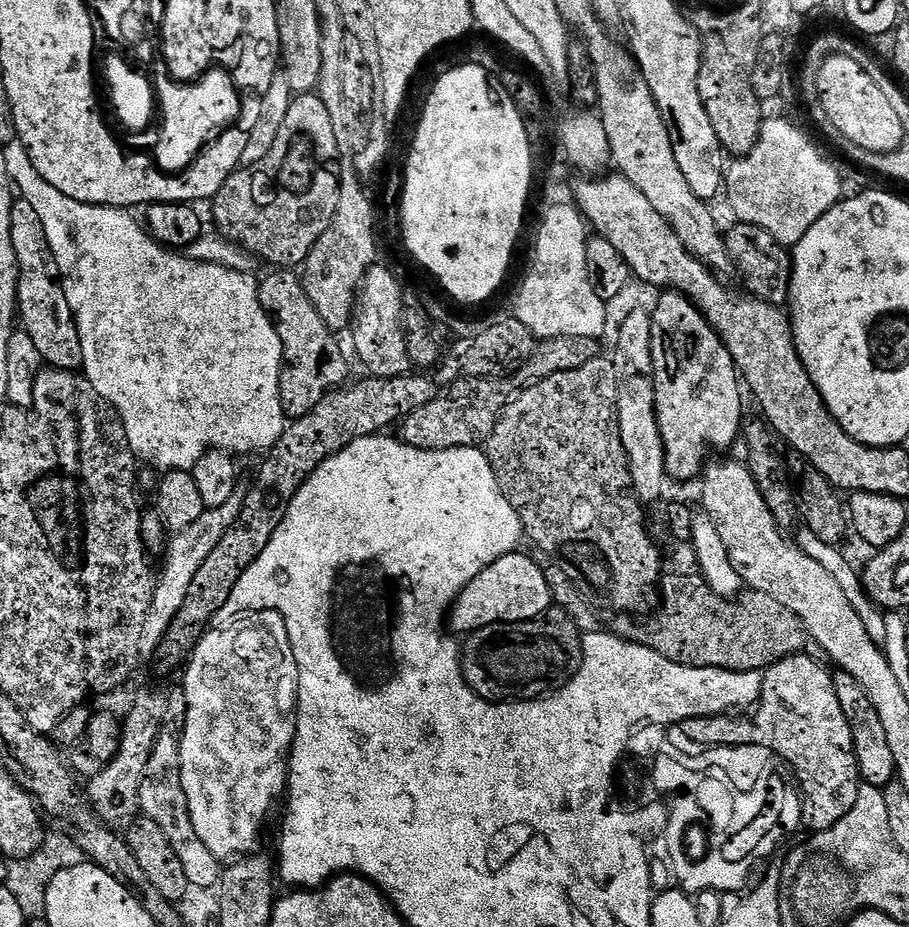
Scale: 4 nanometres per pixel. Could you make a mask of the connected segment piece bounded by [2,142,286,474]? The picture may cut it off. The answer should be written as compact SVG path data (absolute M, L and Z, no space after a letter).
M18 142L9 144L7 148L3 149L2 154L6 158L8 178L14 185L15 191L19 193L26 202L30 202L30 206L34 206L34 211L38 213L38 218L42 218L42 226L46 230L46 242L50 242L50 250L58 262L58 270L60 271L64 282L66 302L70 302L70 310L76 315L76 325L78 326L78 334L80 335L80 341L82 342L82 358L84 359L82 365L83 375L88 377L88 380L94 386L94 390L98 391L98 394L101 394L102 397L106 398L108 402L115 406L116 412L119 413L122 418L123 426L126 427L127 441L130 442L131 450L135 453L137 459L140 459L143 463L144 461L148 462L149 464L147 465L151 469L164 474L169 471L190 470L210 451L230 452L233 454L260 451L260 453L263 453L265 450L271 448L272 445L276 444L286 427L286 417L284 415L284 407L282 406L282 398L280 397L280 366L284 362L284 347L278 338L276 328L272 325L272 319L268 316L268 311L264 309L262 302L260 301L260 290L257 277L251 272L239 272L238 270L228 269L226 266L191 260L187 255L181 254L179 251L165 248L163 244L160 244L157 240L153 240L152 237L148 235L145 225L141 223L141 221L139 224L139 222L132 217L135 215L133 215L131 211L123 208L107 208L106 206L98 206L97 204L83 204L74 198L66 198L66 194L62 194L62 190L54 190L54 186L50 186L46 182L46 178L42 178L42 174L38 174L38 170L34 170L34 162L30 162L30 154Z

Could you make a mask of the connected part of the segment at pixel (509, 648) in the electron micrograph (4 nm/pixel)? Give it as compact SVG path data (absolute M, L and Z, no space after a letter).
M559 610L547 613L546 618L523 620L513 624L488 624L467 637L462 644L464 677L468 685L480 695L482 700L493 702L519 702L539 700L559 692L578 674L580 663L584 661L584 637L581 625Z

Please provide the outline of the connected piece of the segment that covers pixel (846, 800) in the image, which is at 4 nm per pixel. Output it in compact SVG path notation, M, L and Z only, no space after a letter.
M793 654L785 660L772 664L764 672L764 693L760 695L760 703L755 705L752 714L752 720L743 720L740 717L743 715L740 714L699 716L682 721L678 728L679 731L684 731L686 739L700 744L696 746L704 750L725 746L737 748L747 744L773 748L788 762L795 779L802 785L803 823L817 832L829 829L834 823L840 822L854 806L862 781L852 731L846 722L846 714L842 714L842 702L838 702L838 694L834 690L833 673L831 671L828 673L818 661L811 660L808 654Z

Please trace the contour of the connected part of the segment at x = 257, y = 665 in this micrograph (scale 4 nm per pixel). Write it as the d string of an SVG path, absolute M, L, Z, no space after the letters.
M249 612L241 615L239 618L233 619L232 624L228 624L225 628L216 628L217 626L209 627L208 631L201 636L198 643L196 643L196 649L192 652L192 655L183 669L184 672L184 702L188 706L188 710L184 714L184 732L180 736L180 777L182 778L182 790L186 794L186 800L188 802L188 809L190 810L192 821L194 822L194 828L198 830L198 836L202 838L202 842L206 842L206 846L209 847L210 852L214 854L222 862L232 862L237 858L243 858L251 856L257 851L256 848L260 844L260 835L264 832L264 823L268 820L268 815L276 808L276 803L281 803L282 797L285 795L288 787L288 773L290 771L290 753L292 746L296 742L296 717L300 711L300 671L298 670L298 662L294 658L294 650L292 649L292 643L290 642L290 634L286 630L286 622L282 618L282 614L277 612Z

